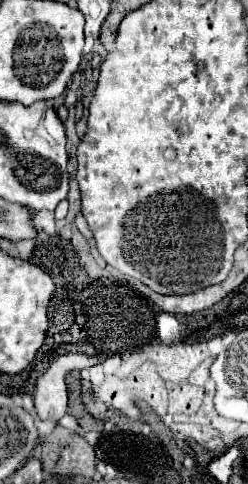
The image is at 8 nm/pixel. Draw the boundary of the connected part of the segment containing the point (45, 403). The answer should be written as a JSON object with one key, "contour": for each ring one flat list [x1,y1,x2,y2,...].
{"contour":[[70,353,58,357,38,379,34,391,34,407,40,419,60,421,68,407,68,391,64,385,64,375,74,369,90,367,92,359,80,353]]}

